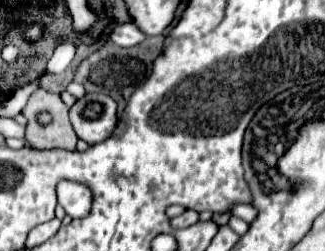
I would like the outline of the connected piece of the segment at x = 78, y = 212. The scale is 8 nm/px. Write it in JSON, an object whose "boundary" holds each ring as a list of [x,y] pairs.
{"boundary":[[[61,179],[57,183],[57,199],[59,199],[59,205],[65,209],[65,213],[71,215],[73,219],[87,217],[91,213],[93,193],[85,183]]]}

